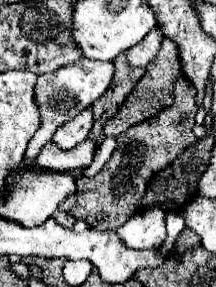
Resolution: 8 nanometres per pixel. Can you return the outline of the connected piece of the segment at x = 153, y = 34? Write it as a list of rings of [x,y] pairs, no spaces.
[[[153,28],[139,44],[135,44],[131,50],[127,50],[127,62],[133,64],[133,66],[139,66],[139,68],[145,68],[159,52],[159,46],[161,46],[161,40],[163,40],[163,34],[159,28]]]

